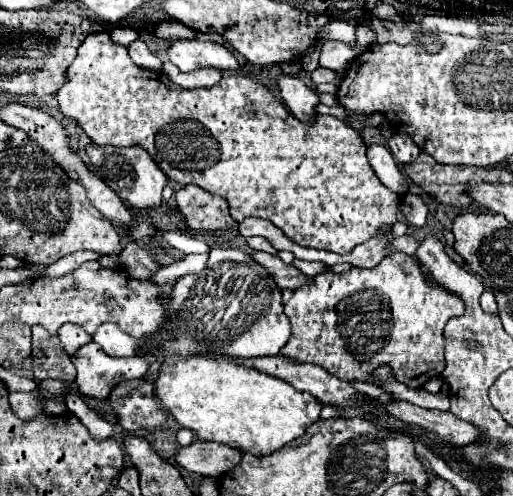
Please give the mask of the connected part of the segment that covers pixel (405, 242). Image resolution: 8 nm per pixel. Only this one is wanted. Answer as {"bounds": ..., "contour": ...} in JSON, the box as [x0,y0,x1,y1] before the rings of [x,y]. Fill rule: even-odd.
{"bounds":[389,235,420,256],"contour":[[[409,235],[397,237],[389,246],[389,251],[401,251],[409,256],[414,256],[420,243]]]}

